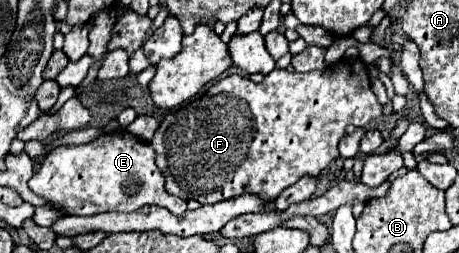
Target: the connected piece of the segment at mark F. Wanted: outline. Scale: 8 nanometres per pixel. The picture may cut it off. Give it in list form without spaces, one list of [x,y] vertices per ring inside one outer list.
[[[344,58],[344,62],[336,62],[332,66],[328,66],[326,70],[322,72],[310,72],[310,74],[298,74],[298,72],[290,72],[290,70],[282,70],[282,68],[274,68],[260,84],[254,84],[252,80],[248,80],[246,76],[240,76],[240,74],[230,74],[226,78],[220,78],[218,82],[210,84],[208,90],[190,100],[188,106],[180,106],[178,110],[170,112],[168,116],[164,116],[164,120],[160,122],[160,128],[154,132],[150,144],[152,148],[156,150],[156,160],[158,160],[158,168],[160,172],[164,174],[166,178],[166,190],[174,196],[180,196],[184,200],[198,200],[200,204],[216,204],[220,200],[230,200],[234,196],[240,196],[244,192],[250,192],[250,194],[258,194],[262,196],[264,200],[276,200],[278,194],[288,188],[290,184],[294,184],[300,176],[304,174],[310,174],[310,176],[318,176],[324,168],[328,168],[328,164],[332,160],[336,160],[340,154],[338,154],[338,142],[340,138],[344,136],[344,130],[348,124],[354,124],[354,126],[364,126],[368,124],[370,120],[378,118],[382,114],[382,104],[378,102],[376,94],[370,90],[370,78],[368,78],[368,70],[366,70],[366,64],[364,62],[346,62],[348,58]]]

